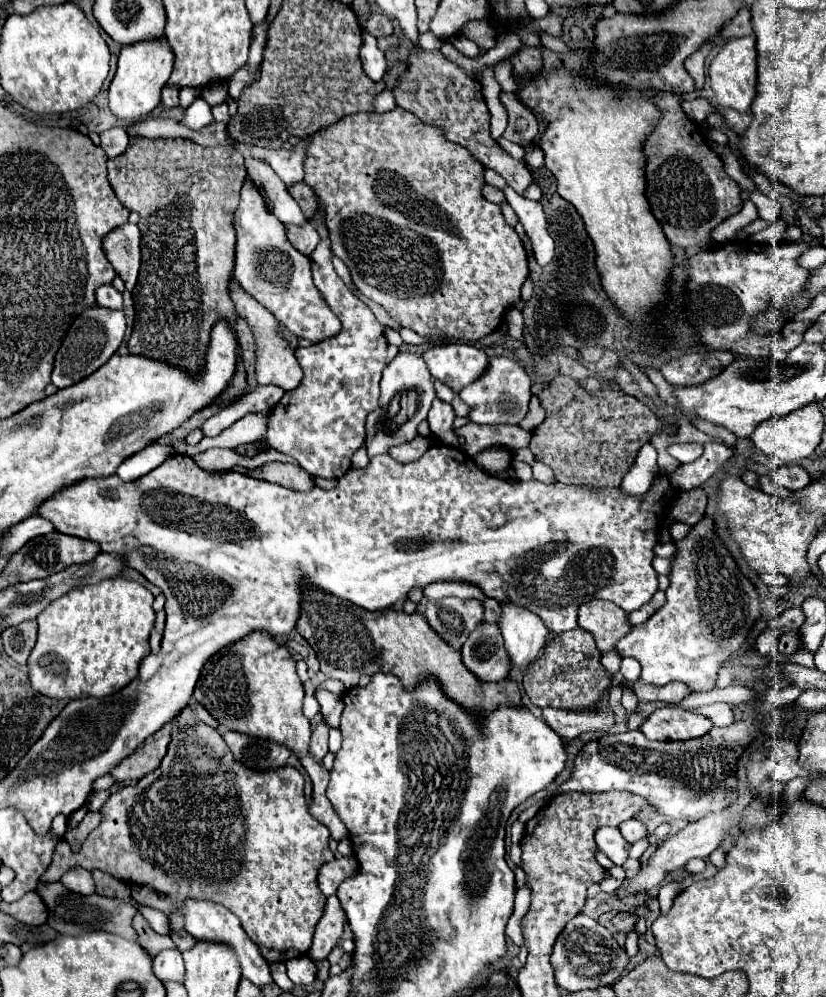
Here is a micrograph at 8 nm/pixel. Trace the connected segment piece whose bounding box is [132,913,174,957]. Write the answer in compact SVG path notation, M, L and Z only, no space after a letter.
M140 913L134 915L132 927L136 929L136 933L138 933L138 937L140 937L140 945L146 949L146 953L148 953L150 957L156 957L158 951L164 951L164 949L168 949L168 947L174 947L172 939L170 939L168 935L158 935L158 933L146 923L146 919L144 919Z

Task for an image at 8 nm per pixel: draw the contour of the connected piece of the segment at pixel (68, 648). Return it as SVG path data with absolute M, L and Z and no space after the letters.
M106 579L100 585L94 587L82 587L76 591L70 591L68 595L62 595L60 599L52 601L48 605L48 609L44 613L38 615L38 641L28 657L28 675L30 675L30 683L32 689L38 691L40 695L52 697L52 699L84 699L84 697L106 697L106 695L114 695L116 691L120 691L122 687L126 687L136 675L138 675L138 663L150 653L150 645L148 645L148 635L152 631L152 623L154 623L154 609L152 609L152 601L154 595L136 581L128 581L128 579Z

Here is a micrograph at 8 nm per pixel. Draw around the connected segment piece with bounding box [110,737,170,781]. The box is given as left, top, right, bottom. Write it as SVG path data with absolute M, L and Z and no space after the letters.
M170 737L148 739L130 757L126 757L118 767L114 767L110 773L116 777L116 781L140 779L142 775L154 771L160 765L168 743L170 743Z

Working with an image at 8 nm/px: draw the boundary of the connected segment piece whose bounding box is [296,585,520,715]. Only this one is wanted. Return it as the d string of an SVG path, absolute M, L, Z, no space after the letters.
M302 587L302 611L296 631L316 651L320 671L326 677L342 681L346 687L356 687L362 673L374 675L376 671L392 671L406 687L416 685L420 679L434 675L444 685L444 691L456 703L470 709L474 715L488 715L498 705L520 705L520 691L516 681L480 681L462 663L462 653L448 643L428 625L422 613L404 613L396 609L366 611L354 603L322 591L320 587Z

